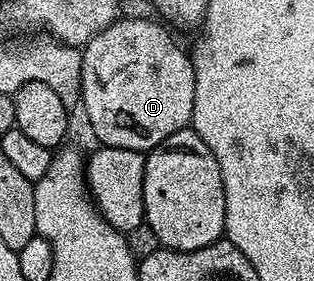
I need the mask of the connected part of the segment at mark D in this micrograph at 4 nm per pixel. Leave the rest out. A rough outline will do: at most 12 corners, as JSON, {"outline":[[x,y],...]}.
{"outline":[[157,19],[81,49],[99,145],[145,154],[190,124],[194,62]]}

